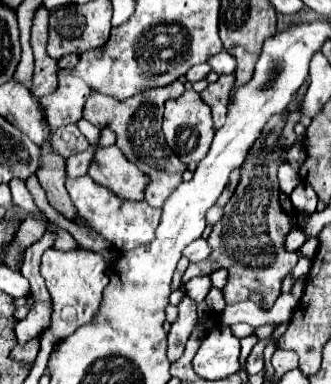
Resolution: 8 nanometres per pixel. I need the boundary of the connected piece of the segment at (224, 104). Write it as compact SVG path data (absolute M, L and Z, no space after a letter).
M220 76L214 84L208 84L206 90L200 92L202 100L212 108L212 118L214 126L220 128L224 124L224 112L228 110L228 92L232 88L234 76Z

